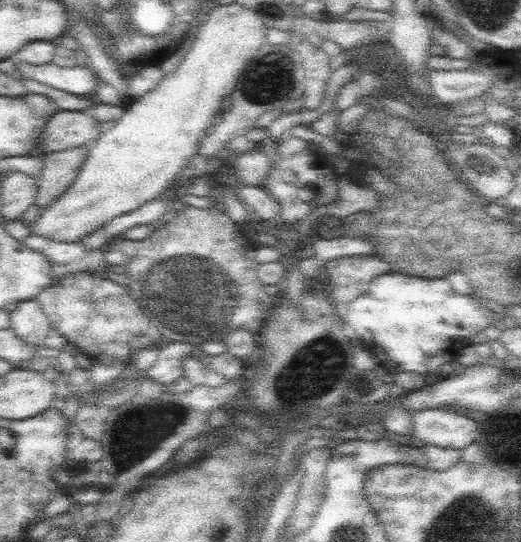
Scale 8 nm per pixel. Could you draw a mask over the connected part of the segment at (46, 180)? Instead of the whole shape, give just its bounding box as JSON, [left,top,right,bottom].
[36,146,89,210]

